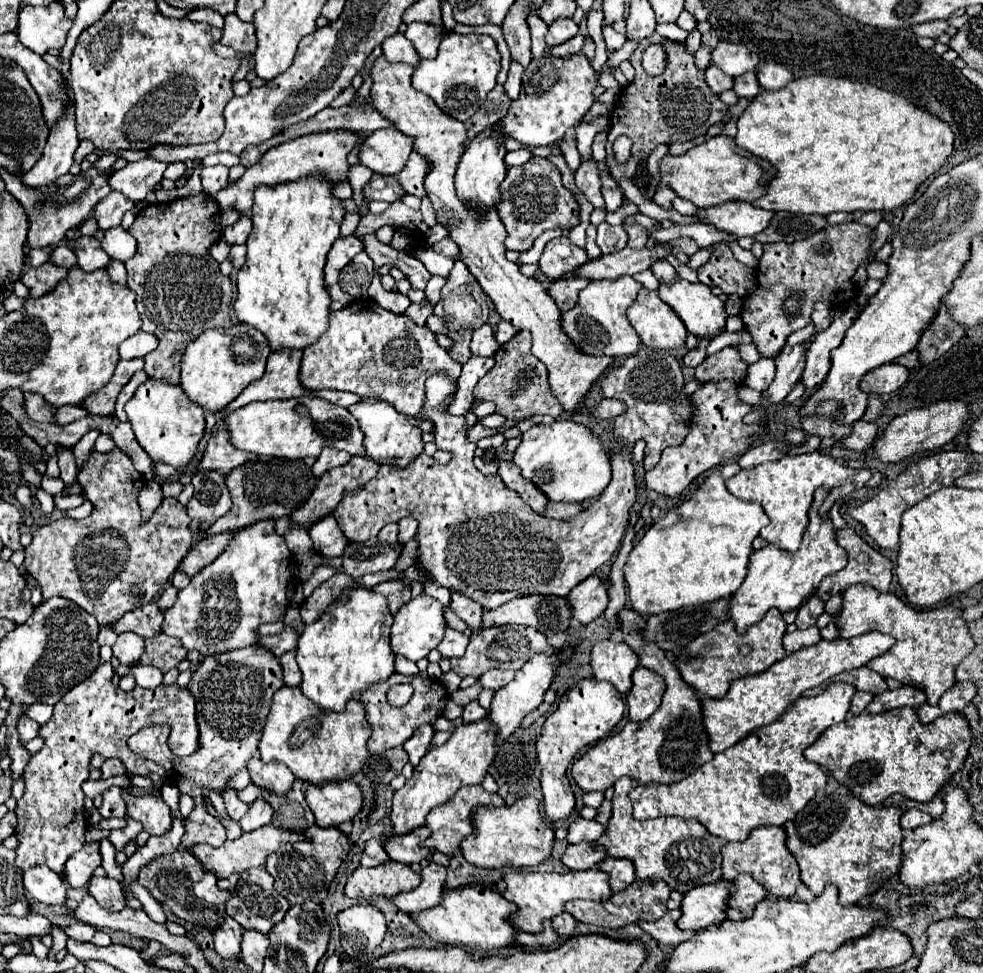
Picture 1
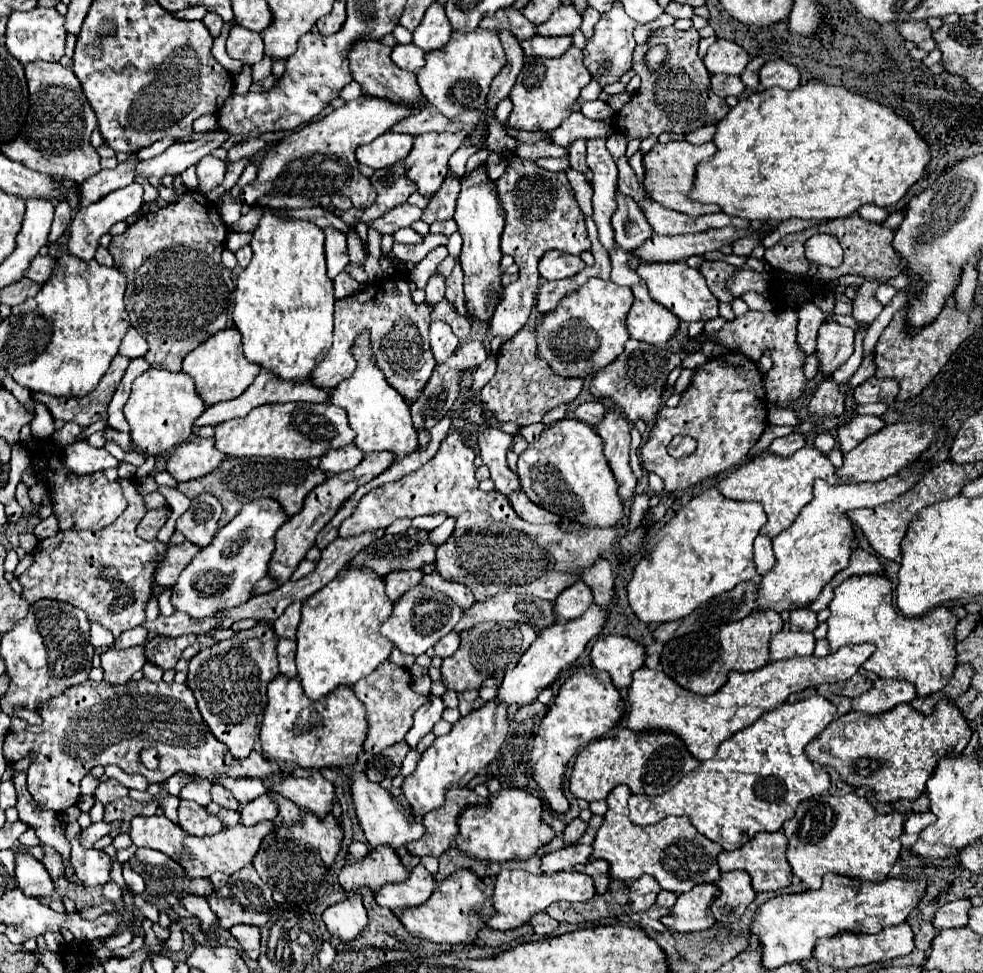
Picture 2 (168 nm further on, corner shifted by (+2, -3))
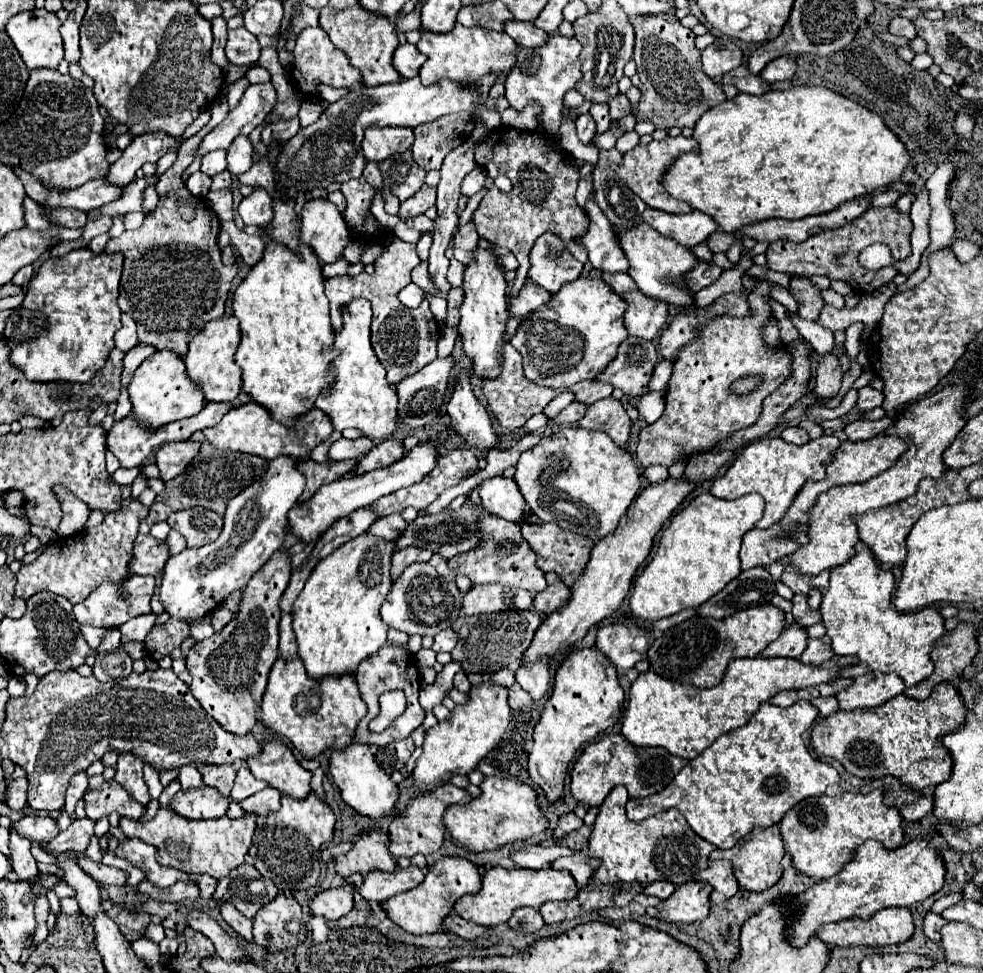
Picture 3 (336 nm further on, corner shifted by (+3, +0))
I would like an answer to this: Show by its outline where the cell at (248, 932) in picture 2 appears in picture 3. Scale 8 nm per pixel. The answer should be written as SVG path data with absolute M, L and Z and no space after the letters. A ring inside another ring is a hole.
M222 903L222 919L246 941L252 941L252 919L246 919L232 903Z

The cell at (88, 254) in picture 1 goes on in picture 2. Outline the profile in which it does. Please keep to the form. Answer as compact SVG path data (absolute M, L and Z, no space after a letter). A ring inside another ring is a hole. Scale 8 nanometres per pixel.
M133 182L133 184L129 184L127 188L115 190L115 192L107 194L105 198L101 198L99 202L89 204L87 208L79 208L77 214L75 214L75 218L73 218L73 222L71 222L71 238L69 238L69 242L67 242L69 254L81 258L83 262L89 262L89 260L95 256L97 248L99 248L99 238L101 238L103 234L107 234L109 228L111 228L115 222L133 216L141 206L143 206L143 188L141 188L137 182Z

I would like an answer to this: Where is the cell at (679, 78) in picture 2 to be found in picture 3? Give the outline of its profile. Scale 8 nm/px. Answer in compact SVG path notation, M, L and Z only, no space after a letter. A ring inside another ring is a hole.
M630 15L628 21L636 31L634 61L638 65L642 91L636 113L638 121L652 121L658 129L694 127L702 113L726 99L722 87L704 75L694 33L682 27L676 15Z

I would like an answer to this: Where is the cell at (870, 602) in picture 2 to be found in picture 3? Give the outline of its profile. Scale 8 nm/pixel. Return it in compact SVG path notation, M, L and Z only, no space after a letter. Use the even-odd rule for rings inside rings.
M862 541L856 547L856 555L830 571L830 583L822 589L822 623L826 635L832 639L836 655L858 655L858 659L872 671L898 673L906 687L912 687L924 677L932 675L930 649L946 633L944 619L936 609L922 609L920 613L902 613L894 609L892 594L895 577L884 571Z

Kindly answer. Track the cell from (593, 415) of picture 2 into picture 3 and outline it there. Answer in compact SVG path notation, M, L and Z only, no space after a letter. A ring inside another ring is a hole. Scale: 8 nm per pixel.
M570 403L566 409L562 409L554 419L550 419L550 425L576 425L576 421L584 415L584 403Z

